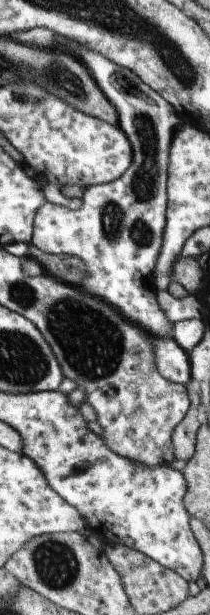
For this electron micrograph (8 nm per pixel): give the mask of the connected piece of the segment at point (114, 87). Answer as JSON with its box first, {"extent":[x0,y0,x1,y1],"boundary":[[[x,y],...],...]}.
{"extent":[30,34,191,384],"boundary":[[[55,34],[55,42],[49,46],[67,51],[79,64],[85,66],[95,86],[113,104],[117,114],[117,126],[125,134],[132,150],[132,162],[122,176],[106,184],[89,184],[81,188],[79,208],[69,209],[52,203],[37,208],[31,224],[30,242],[41,252],[76,256],[84,264],[84,278],[70,284],[83,294],[97,296],[111,306],[117,316],[137,324],[151,336],[153,368],[163,380],[173,384],[191,381],[188,354],[177,346],[172,338],[172,325],[157,306],[156,289],[152,280],[153,266],[157,263],[161,236],[165,228],[165,186],[167,181],[167,152],[172,134],[180,120],[173,108],[145,86],[141,80],[125,68],[113,64],[85,46],[66,40]]]}

